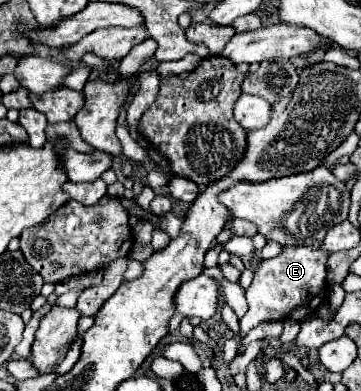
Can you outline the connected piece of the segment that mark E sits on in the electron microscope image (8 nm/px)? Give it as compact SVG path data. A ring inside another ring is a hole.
M313 241L313 245L297 245L297 247L283 247L283 251L273 259L261 259L253 273L253 283L245 291L245 297L249 301L247 315L239 321L239 335L235 335L231 341L219 341L217 347L221 349L221 357L225 363L229 363L237 353L237 343L241 337L245 337L253 327L257 327L261 321L305 321L313 317L321 305L321 301L327 299L329 283L327 283L327 259L329 251L325 251L323 241Z

